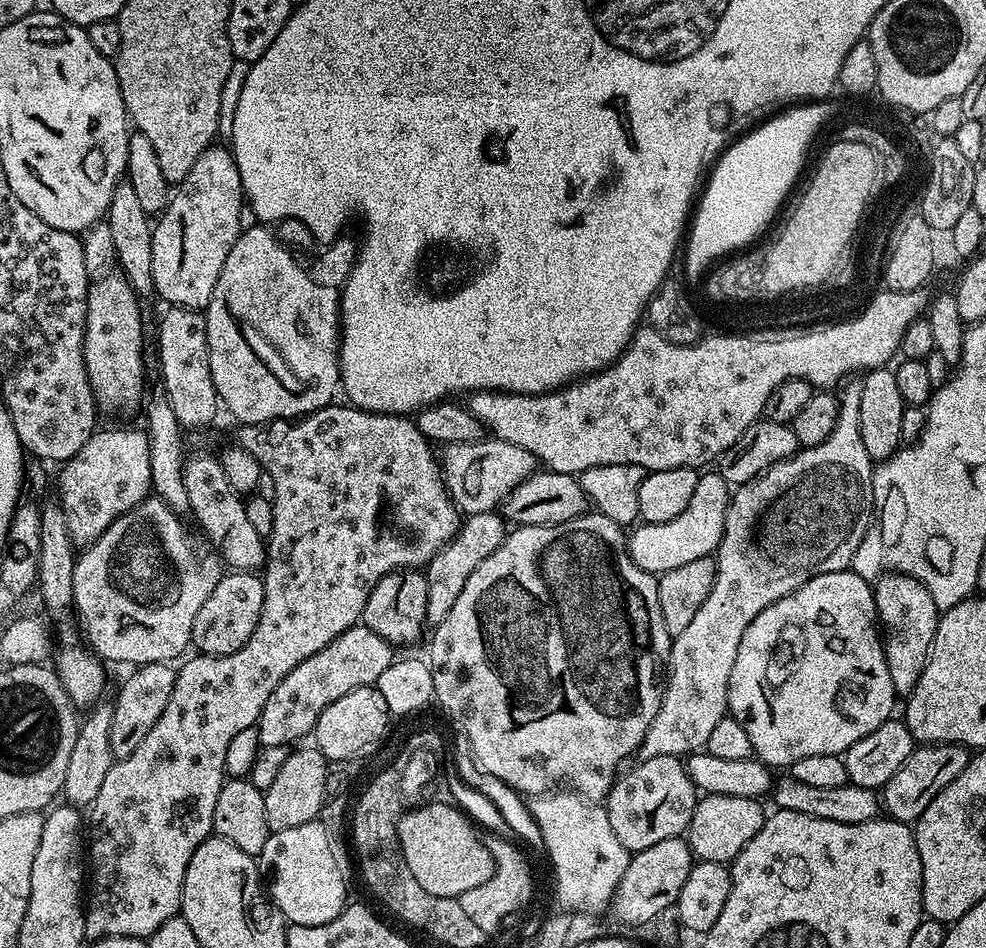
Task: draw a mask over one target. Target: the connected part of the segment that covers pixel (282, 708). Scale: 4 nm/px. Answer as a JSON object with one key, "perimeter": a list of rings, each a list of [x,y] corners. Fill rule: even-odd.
{"perimeter":[[[357,626],[338,634],[330,646],[322,646],[318,654],[310,654],[306,662],[294,666],[294,670],[290,670],[290,674],[286,674],[286,678],[274,688],[257,721],[261,745],[287,747],[300,742],[295,740],[302,739],[307,732],[309,735],[315,729],[322,710],[326,710],[330,702],[338,702],[338,698],[342,698],[342,694],[350,694],[350,690],[375,685],[382,670],[392,665],[392,652],[393,645],[366,627]]]}

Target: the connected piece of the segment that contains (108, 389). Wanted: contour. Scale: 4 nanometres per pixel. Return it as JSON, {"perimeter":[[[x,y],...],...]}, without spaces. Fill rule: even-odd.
{"perimeter":[[[109,274],[103,276],[101,280],[93,280],[88,285],[88,309],[86,310],[86,322],[84,323],[84,361],[86,362],[86,374],[90,378],[92,393],[96,399],[96,407],[101,413],[104,412],[132,412],[141,407],[146,396],[144,388],[144,316],[140,313],[142,301],[134,294],[130,282],[122,274]]]}

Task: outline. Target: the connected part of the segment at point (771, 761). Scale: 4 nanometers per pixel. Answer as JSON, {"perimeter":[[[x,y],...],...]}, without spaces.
{"perimeter":[[[851,570],[842,572],[831,572],[822,574],[807,580],[798,590],[786,594],[778,602],[766,606],[750,626],[746,626],[746,634],[742,634],[742,642],[738,642],[738,658],[734,658],[734,670],[730,670],[730,682],[728,683],[728,712],[738,722],[742,722],[746,735],[750,737],[750,746],[752,747],[755,759],[767,764],[773,770],[791,769],[798,758],[810,758],[810,754],[830,754],[831,756],[840,756],[848,751],[854,742],[866,738],[878,726],[882,726],[887,720],[893,719],[896,708],[898,693],[894,690],[894,682],[890,682],[890,669],[886,667],[886,654],[884,653],[884,642],[881,629],[878,627],[878,613],[873,585],[857,573]]]}

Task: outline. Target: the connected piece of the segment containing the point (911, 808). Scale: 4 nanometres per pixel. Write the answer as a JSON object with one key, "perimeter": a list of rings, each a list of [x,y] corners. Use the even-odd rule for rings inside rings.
{"perimeter":[[[920,744],[913,747],[910,758],[898,766],[898,774],[882,789],[882,808],[891,819],[911,825],[934,802],[934,798],[962,774],[970,759],[969,749],[960,744]]]}

